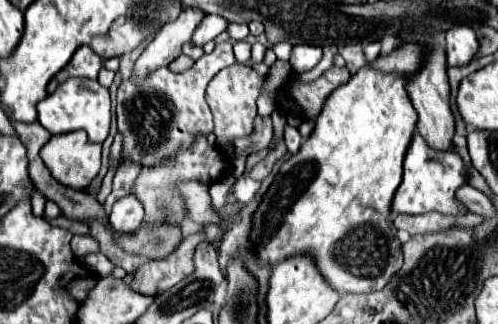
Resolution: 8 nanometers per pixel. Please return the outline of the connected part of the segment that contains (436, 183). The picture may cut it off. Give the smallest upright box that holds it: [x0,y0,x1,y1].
[391,132,465,221]

